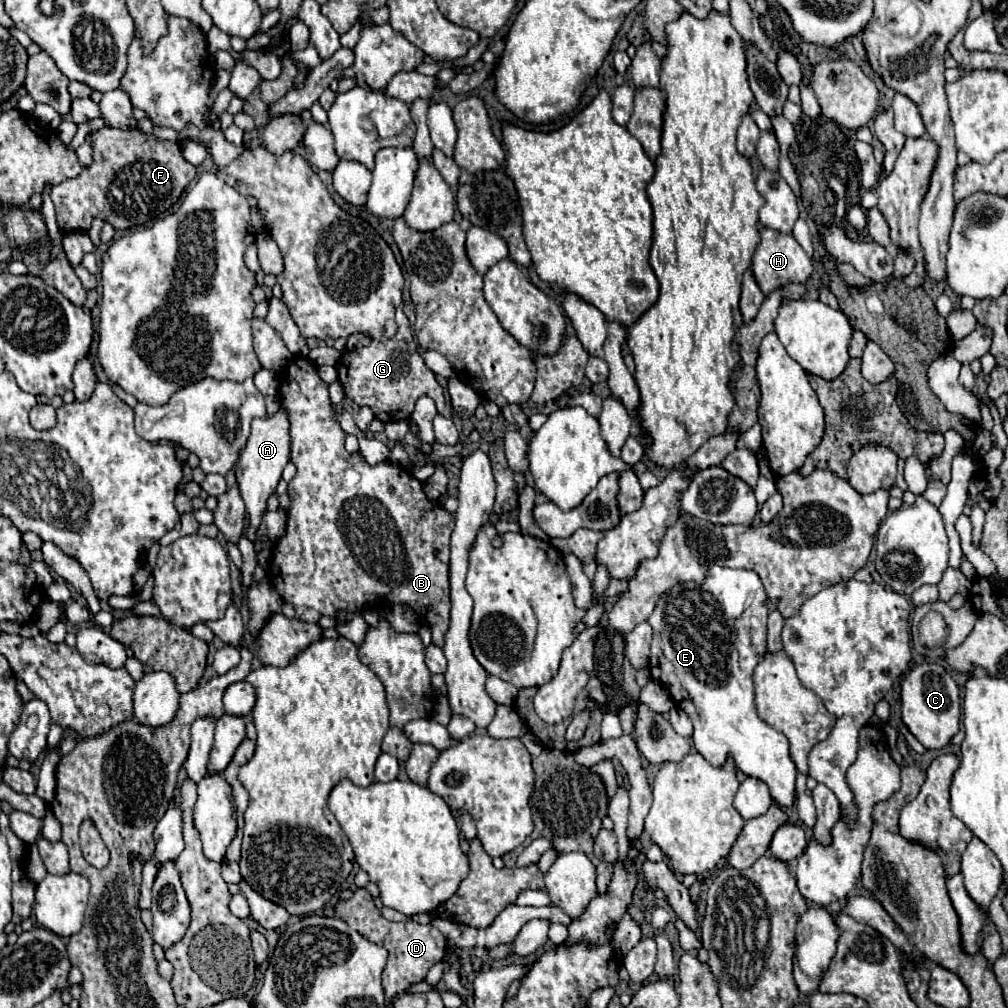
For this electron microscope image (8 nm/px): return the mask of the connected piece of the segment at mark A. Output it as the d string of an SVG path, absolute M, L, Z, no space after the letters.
M279 409L275 415L267 415L251 423L251 437L247 439L247 445L241 451L239 461L235 465L235 477L243 493L245 509L251 519L251 527L247 533L251 541L255 541L255 525L259 525L265 513L265 501L269 499L269 495L275 493L275 487L281 479L281 471L289 463L289 453L291 453L291 435L289 435L289 417L285 409Z

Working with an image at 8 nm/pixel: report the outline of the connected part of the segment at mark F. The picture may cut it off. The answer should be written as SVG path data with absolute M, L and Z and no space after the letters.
M103 127L93 135L93 165L85 167L75 179L67 179L51 189L51 199L57 209L57 225L63 233L69 231L89 231L93 217L99 217L113 225L115 229L131 229L145 225L161 217L173 203L179 201L183 189L197 177L195 167L183 159L181 145L177 141L161 141L153 135L141 133L139 129L123 131Z

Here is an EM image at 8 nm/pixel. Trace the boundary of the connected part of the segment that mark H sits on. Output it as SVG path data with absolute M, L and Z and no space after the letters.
M761 229L761 243L753 255L753 277L763 291L763 295L769 295L777 287L789 285L789 283L805 283L813 271L809 255L803 251L803 247L795 241L791 233L783 235L773 229Z

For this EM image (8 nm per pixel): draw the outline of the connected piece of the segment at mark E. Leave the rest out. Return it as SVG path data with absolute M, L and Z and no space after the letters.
M713 565L703 583L681 583L663 593L649 617L649 623L659 637L661 647L661 683L667 685L673 701L689 715L693 723L693 745L711 763L723 765L731 753L741 773L757 777L769 785L771 797L777 805L791 807L795 801L797 769L789 757L789 741L783 733L769 727L755 711L753 669L767 653L767 593L755 571L729 569Z

